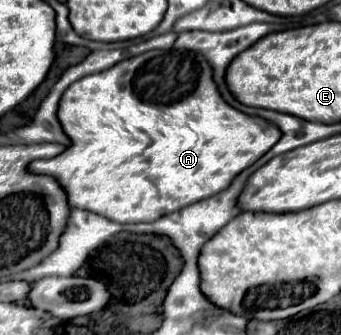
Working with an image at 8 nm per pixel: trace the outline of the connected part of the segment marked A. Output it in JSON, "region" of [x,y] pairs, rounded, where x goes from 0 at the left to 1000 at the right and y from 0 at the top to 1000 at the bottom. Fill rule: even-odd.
{"region":[[[545,146],[428,152],[299,218],[217,242],[170,307],[170,355],[205,433],[170,469],[94,481],[82,510],[158,528],[194,564],[205,618],[252,624],[346,666],[457,660],[510,624],[645,576],[821,409],[804,367],[674,319],[633,272],[610,182],[587,158]]]}

